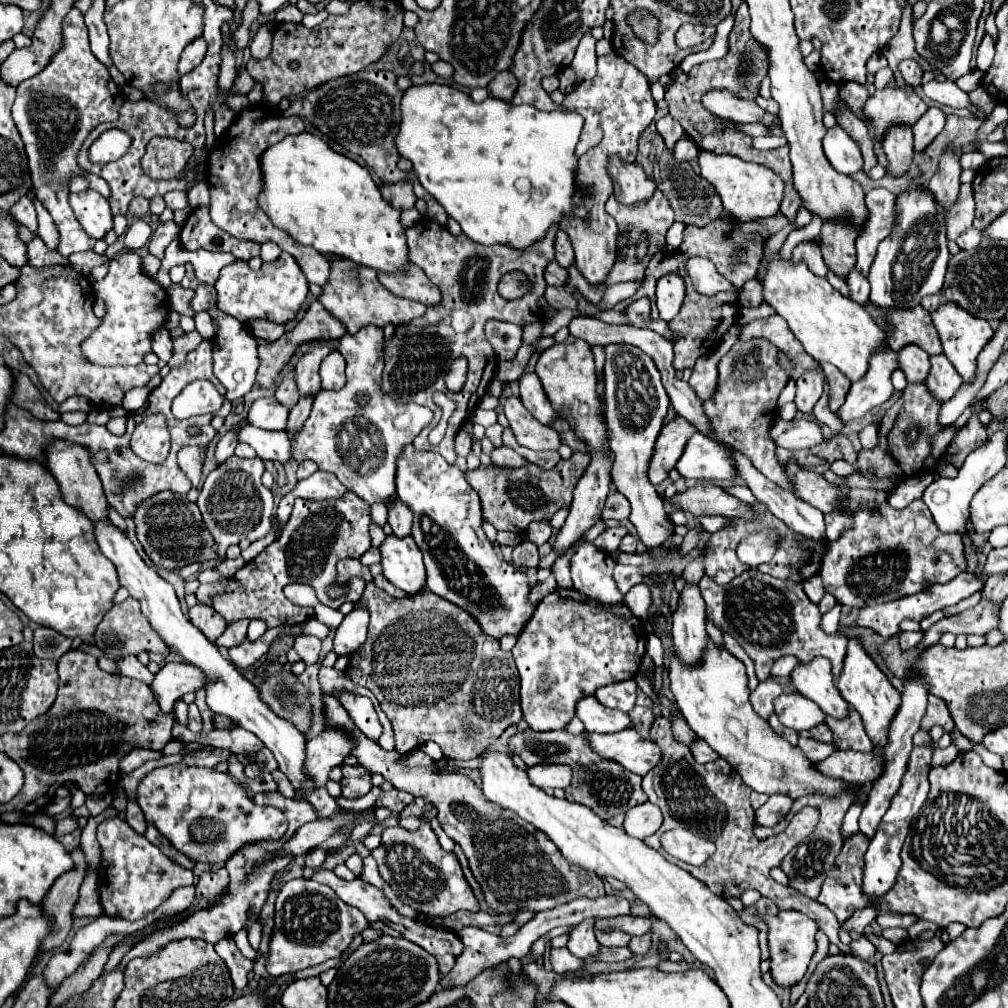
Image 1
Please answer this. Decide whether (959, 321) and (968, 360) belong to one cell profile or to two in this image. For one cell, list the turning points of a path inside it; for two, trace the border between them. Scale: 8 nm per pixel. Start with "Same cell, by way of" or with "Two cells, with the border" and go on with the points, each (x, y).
Same cell, by way of (965, 342)

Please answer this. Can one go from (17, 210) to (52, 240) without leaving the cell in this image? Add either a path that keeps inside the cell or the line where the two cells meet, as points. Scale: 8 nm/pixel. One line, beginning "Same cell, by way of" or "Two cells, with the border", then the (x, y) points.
Two cells, with the border (32, 197), (37, 212), (37, 219), (39, 222), (39, 226), (36, 230), (36, 233)

